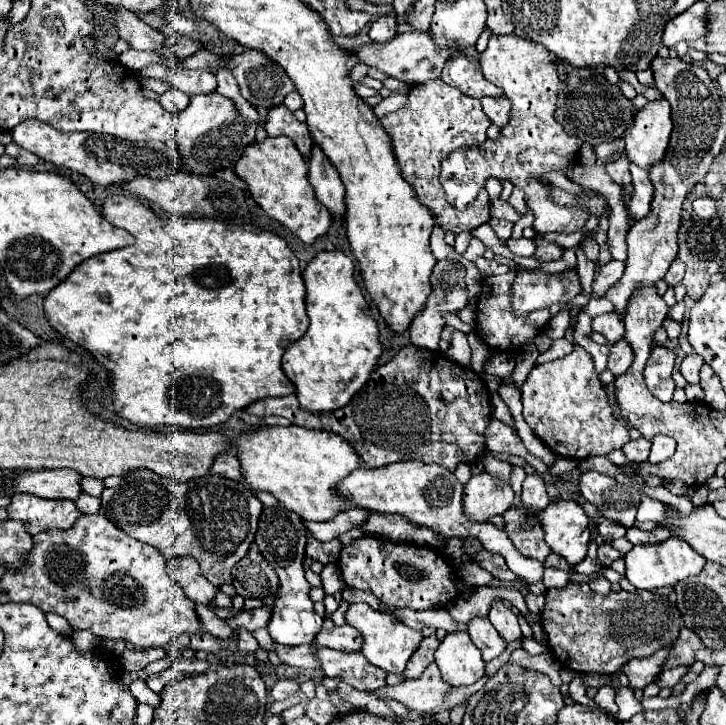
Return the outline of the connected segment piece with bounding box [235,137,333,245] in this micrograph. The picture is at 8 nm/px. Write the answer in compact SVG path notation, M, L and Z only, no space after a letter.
M267 137L259 145L249 145L235 165L235 173L249 185L251 197L261 209L291 229L303 243L311 245L317 237L331 229L333 217L315 197L315 191L307 179L307 163L289 137Z

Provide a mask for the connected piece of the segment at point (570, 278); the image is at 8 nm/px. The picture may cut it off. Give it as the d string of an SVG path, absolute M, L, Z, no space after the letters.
M567 271L563 277L541 273L517 273L511 285L511 309L513 315L525 315L553 303L569 303L581 293L577 273Z

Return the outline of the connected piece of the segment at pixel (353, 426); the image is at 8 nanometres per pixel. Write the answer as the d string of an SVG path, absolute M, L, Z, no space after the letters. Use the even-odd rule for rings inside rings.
M407 345L395 359L373 371L365 389L349 405L333 413L305 413L295 393L279 399L261 399L249 405L247 413L257 417L281 415L307 429L333 431L351 441L369 467L419 459L453 471L459 461L469 463L483 455L483 433L491 419L491 401L487 385L477 373L447 361L439 351L429 353L427 349Z

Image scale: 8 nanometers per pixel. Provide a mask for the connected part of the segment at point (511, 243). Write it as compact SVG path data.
M507 239L507 247L515 257L531 257L535 251L535 243L531 239Z

